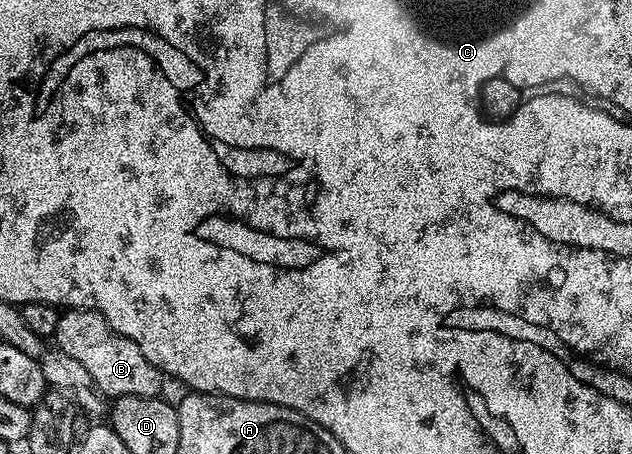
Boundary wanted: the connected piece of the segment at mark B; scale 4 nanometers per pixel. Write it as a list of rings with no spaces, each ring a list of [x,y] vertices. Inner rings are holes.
[[[66,309],[59,320],[55,346],[67,356],[75,356],[75,360],[87,368],[91,380],[95,380],[102,395],[110,399],[116,400],[123,396],[155,398],[162,393],[161,371],[151,364],[151,360],[147,360],[147,356],[143,356],[143,352],[139,352],[139,344],[115,332],[115,328],[111,328],[111,324],[107,324],[107,320],[96,310]]]

